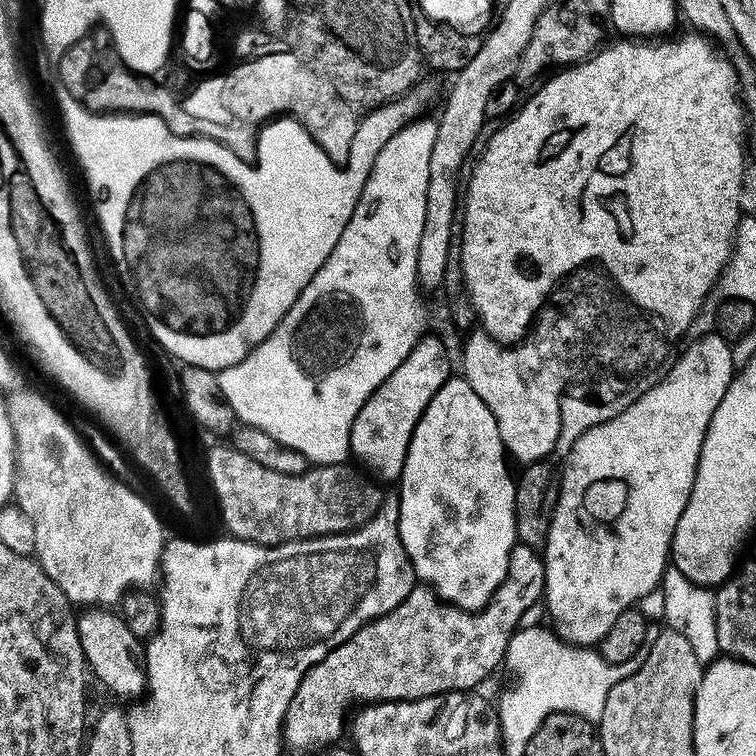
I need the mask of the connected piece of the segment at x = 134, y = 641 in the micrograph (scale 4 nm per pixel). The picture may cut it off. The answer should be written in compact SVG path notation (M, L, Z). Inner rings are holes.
M88 606L77 615L76 625L84 662L87 671L95 679L97 676L114 695L140 698L145 695L148 686L148 675L144 672L145 645L131 632L127 619L114 613L107 608Z

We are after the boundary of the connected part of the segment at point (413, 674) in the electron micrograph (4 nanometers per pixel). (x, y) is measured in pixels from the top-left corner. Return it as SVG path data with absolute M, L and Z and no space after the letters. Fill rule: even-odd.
M516 543L512 547L506 578L490 598L486 607L478 612L464 612L446 604L431 588L417 586L394 610L362 625L346 642L342 642L320 664L298 682L298 690L284 715L282 740L296 752L312 752L315 748L327 749L335 745L346 732L344 711L355 700L379 702L381 700L417 700L443 692L467 692L479 689L479 684L497 667L503 665L506 646L518 628L518 618L533 604L543 601L546 570L544 557L537 549Z

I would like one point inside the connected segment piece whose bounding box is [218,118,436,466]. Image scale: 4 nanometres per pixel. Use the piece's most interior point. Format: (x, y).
(357, 320)

